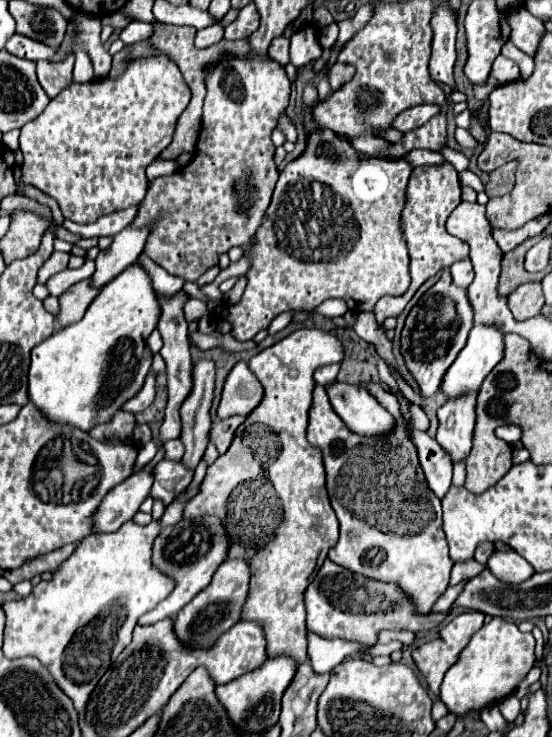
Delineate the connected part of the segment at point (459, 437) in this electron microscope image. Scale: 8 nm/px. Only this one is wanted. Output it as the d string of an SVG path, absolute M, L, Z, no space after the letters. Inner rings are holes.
M476 392L472 396L460 396L460 400L448 400L438 410L438 444L446 450L452 462L466 460L472 448L472 432L474 432L474 406Z

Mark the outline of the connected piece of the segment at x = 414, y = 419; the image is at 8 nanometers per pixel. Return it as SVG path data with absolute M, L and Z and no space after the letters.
M408 402L408 414L410 414L410 422L412 422L414 428L418 428L418 430L428 430L428 418L426 418L424 410L422 410L418 404Z

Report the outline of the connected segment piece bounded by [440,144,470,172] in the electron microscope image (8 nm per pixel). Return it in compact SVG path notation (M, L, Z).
M444 144L444 148L440 150L440 154L442 154L442 156L444 156L448 162L452 162L452 164L456 166L456 170L458 170L458 172L468 170L468 166L470 166L470 160L466 158L466 154L462 154L460 150L450 148L448 144Z

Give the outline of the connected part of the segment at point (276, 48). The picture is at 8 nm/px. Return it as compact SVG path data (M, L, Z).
M280 36L280 38L272 40L272 44L270 44L270 48L268 48L268 54L270 54L270 58L276 60L278 64L286 66L286 64L288 64L288 38Z

